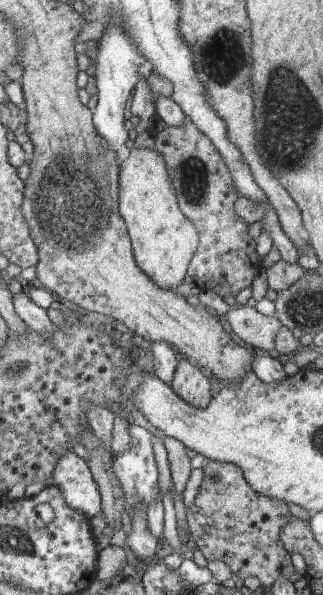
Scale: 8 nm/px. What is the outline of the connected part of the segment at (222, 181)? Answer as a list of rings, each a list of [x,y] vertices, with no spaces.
[[[186,116],[180,127],[168,126],[162,129],[156,138],[153,147],[162,153],[167,163],[168,175],[176,189],[180,209],[199,231],[199,248],[192,256],[188,275],[202,291],[214,291],[218,295],[218,243],[220,243],[220,263],[222,263],[222,289],[228,295],[238,295],[232,287],[224,287],[224,283],[232,283],[234,289],[238,285],[238,277],[242,279],[242,287],[250,287],[252,279],[260,273],[260,259],[256,253],[256,243],[248,235],[250,225],[238,217],[236,201],[240,197],[238,187],[232,181],[231,170],[228,169],[223,155],[216,149],[207,136],[192,120]]]

